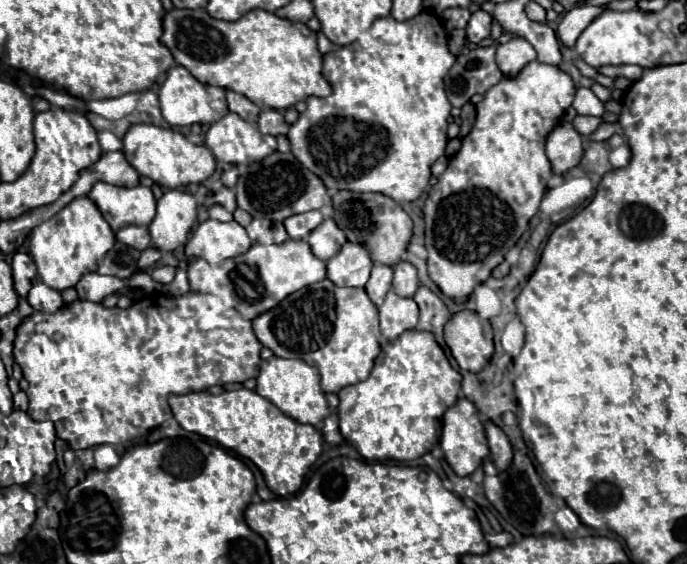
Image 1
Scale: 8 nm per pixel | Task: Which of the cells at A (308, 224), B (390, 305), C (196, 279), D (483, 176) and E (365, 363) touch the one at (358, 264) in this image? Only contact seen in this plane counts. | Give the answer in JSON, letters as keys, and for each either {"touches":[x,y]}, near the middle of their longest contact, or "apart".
{"A":"apart","B":"apart","C":{"touches":[326,269]},"D":"apart","E":{"touches":[339,285]}}

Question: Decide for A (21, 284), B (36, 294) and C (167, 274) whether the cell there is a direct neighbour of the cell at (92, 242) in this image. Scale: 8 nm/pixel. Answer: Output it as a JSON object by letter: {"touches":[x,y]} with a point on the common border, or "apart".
{"A":{"touches":[34,263]},"B":{"touches":[49,286]},"C":"apart"}

